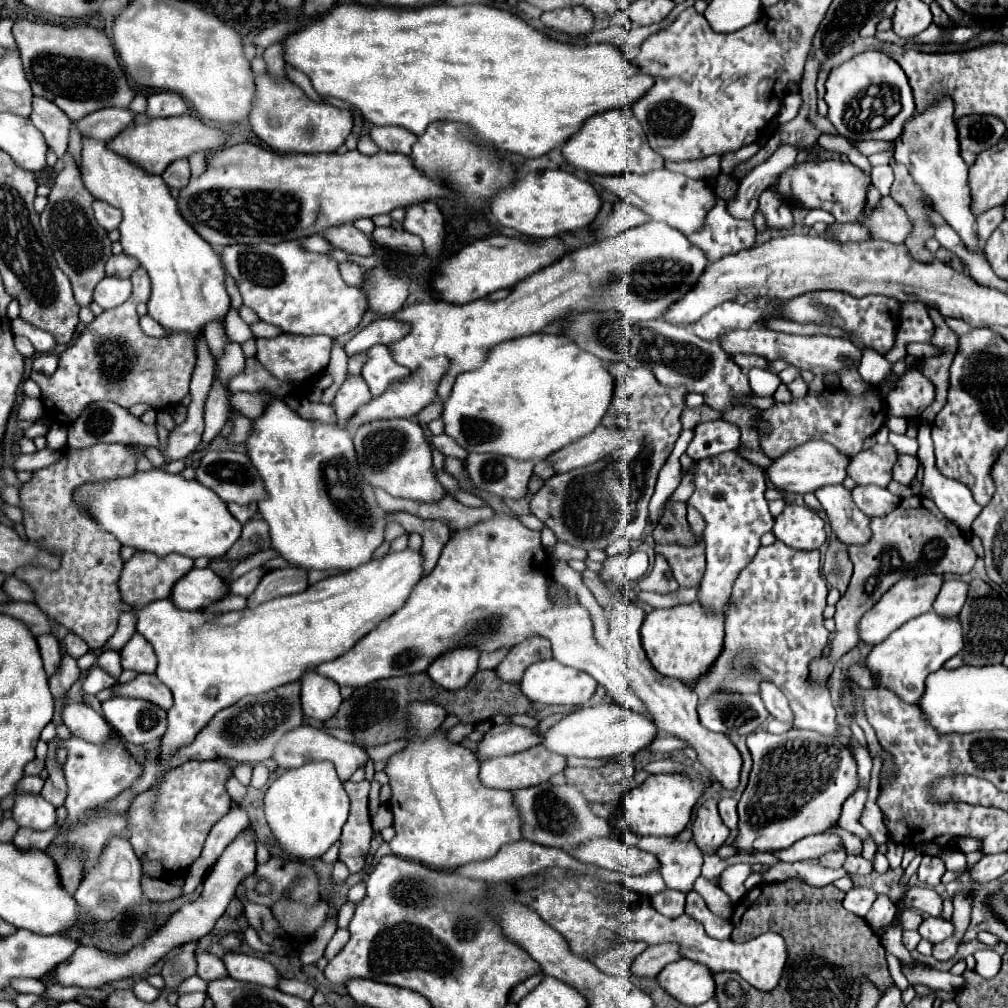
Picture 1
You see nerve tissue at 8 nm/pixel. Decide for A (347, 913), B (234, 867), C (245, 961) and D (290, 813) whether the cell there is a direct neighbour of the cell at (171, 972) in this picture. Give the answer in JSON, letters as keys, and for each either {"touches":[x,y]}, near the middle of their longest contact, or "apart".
{"A":"apart","B":{"touches":[189,942]},"C":"apart","D":"apart"}

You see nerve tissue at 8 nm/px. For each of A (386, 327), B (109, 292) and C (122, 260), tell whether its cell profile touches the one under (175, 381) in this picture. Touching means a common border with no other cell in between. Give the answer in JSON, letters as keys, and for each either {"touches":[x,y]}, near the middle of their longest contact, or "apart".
{"A":"apart","B":{"touches":[126,300]},"C":{"touches":[134,272]}}

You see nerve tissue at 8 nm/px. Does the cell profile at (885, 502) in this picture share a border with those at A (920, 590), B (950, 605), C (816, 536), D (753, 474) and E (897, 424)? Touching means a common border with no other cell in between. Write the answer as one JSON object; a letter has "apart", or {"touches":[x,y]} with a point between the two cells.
{"A":"apart","B":"apart","C":"apart","D":"apart","E":"apart"}

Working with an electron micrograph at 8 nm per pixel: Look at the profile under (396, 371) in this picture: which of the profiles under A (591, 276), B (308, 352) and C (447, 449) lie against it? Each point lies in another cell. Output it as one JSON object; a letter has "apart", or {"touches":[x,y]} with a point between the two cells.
{"A":{"touches":[397,361]},"B":"apart","C":"apart"}

